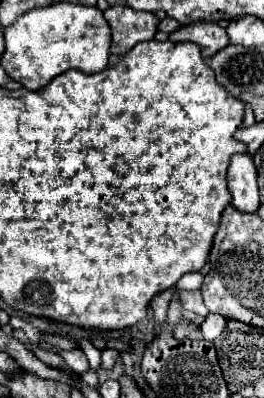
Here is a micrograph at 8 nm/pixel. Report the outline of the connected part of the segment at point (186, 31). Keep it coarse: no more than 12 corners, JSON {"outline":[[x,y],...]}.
{"outline":[[216,22],[180,26],[170,42],[194,42],[204,60],[230,44]]}

